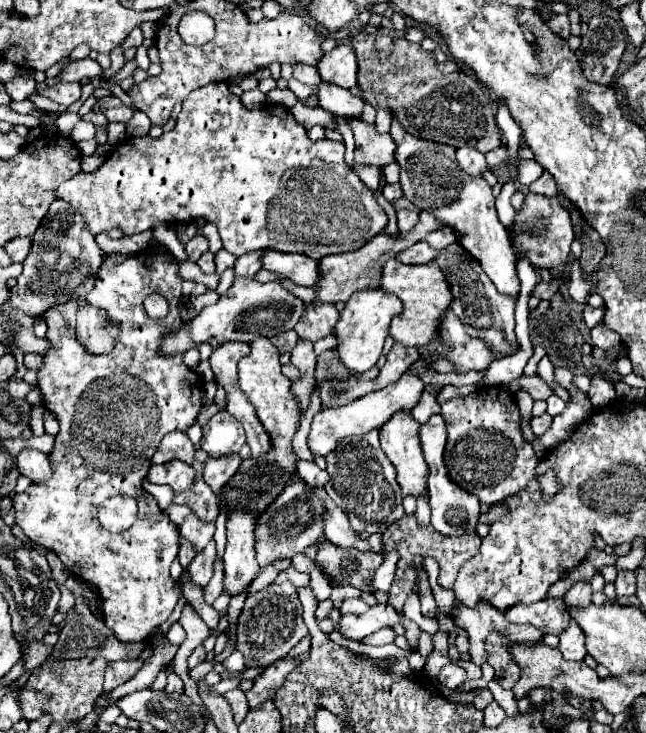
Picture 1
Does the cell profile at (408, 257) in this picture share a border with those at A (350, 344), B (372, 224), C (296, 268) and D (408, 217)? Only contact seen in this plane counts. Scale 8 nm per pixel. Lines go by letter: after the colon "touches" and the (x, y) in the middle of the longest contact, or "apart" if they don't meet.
A: apart
B: apart
C: apart
D: apart

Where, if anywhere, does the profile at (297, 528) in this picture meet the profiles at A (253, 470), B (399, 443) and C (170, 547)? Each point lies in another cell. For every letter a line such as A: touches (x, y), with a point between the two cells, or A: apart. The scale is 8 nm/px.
A: touches (272, 501)
B: apart
C: apart

